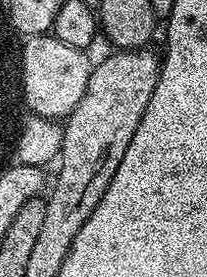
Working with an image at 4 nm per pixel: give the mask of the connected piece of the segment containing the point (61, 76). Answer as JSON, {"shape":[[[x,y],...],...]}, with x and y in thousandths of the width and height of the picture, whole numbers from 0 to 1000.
{"shape":[[[256,123],[135,130],[111,144],[140,209],[116,213],[126,242],[126,310],[140,325],[150,375],[275,440],[338,419],[343,404],[391,368],[391,339],[411,339],[411,310],[430,310],[449,217],[396,173],[329,166]]]}

